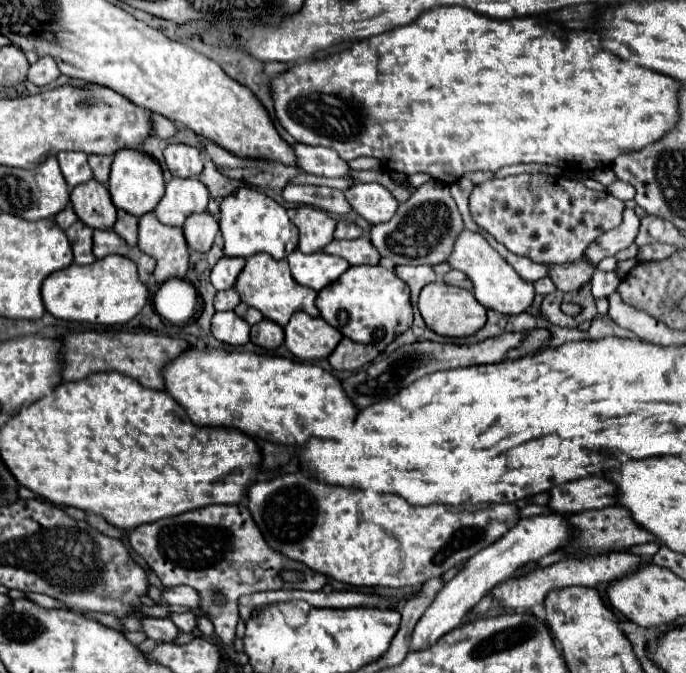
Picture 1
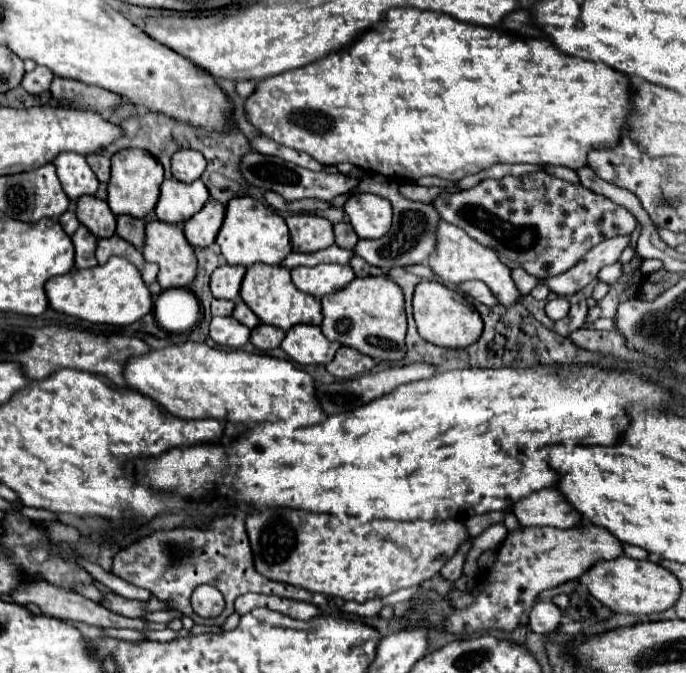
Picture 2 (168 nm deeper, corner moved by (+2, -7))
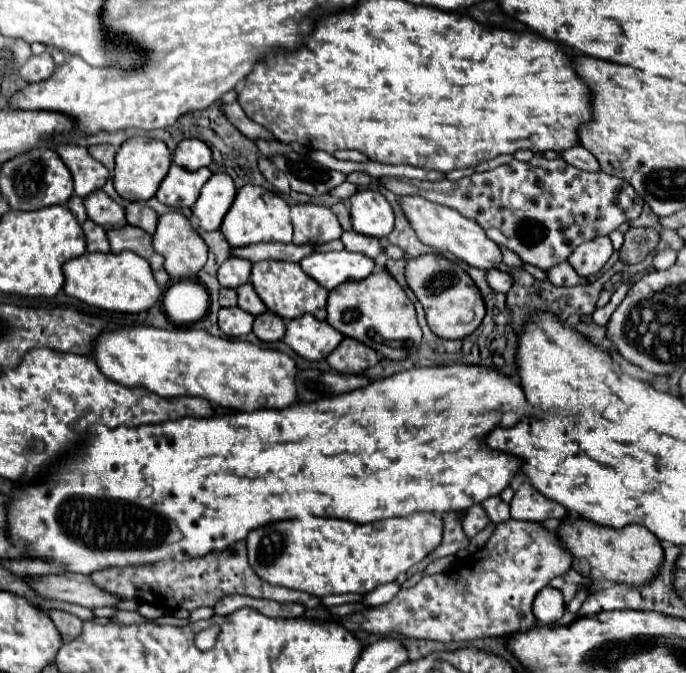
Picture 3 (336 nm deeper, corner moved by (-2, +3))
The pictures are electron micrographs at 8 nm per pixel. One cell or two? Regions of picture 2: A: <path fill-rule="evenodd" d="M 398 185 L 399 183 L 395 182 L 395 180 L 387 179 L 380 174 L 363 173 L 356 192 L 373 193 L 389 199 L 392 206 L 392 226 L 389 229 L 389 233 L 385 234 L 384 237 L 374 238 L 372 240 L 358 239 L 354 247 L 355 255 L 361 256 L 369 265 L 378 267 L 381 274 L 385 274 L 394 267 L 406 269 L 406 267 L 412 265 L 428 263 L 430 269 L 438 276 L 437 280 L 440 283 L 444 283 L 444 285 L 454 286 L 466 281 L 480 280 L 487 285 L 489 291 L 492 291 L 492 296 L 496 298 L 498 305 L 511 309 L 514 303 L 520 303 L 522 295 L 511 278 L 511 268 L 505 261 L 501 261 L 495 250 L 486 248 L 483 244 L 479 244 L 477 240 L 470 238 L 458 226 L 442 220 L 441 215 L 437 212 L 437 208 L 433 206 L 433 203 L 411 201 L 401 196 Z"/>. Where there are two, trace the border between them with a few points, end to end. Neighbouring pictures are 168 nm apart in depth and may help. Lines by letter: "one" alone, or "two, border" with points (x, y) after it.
A: two, border (441, 219), (436, 227), (435, 250), (428, 258), (428, 262)

